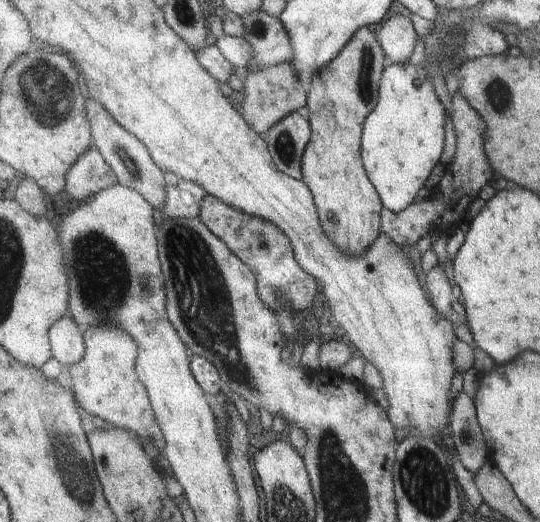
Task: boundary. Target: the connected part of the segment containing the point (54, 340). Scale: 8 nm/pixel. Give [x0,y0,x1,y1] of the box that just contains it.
[50,316,85,366]

